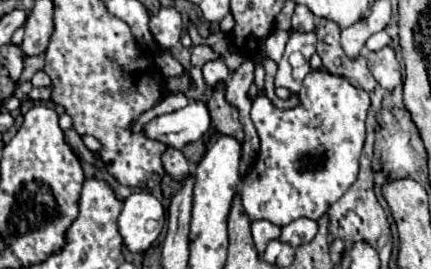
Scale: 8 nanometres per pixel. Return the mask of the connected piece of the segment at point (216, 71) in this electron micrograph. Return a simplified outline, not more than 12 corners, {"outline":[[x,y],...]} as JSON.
{"outline":[[222,58],[204,64],[204,80],[210,88],[226,82],[228,68]]}

